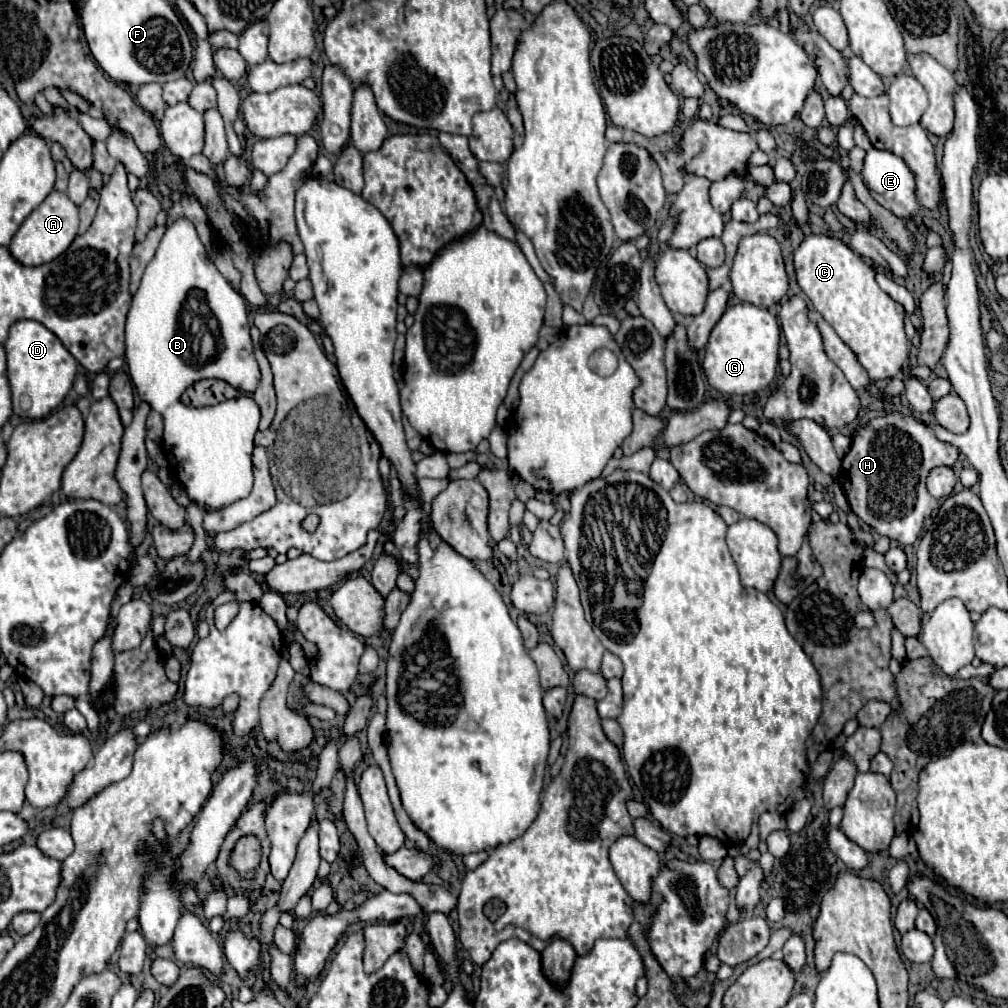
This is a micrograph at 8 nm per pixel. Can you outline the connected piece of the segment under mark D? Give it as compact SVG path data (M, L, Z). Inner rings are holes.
M16 321L10 327L10 337L4 343L4 349L8 355L8 381L12 389L14 413L30 419L46 417L68 395L78 371L78 361L68 353L62 341L38 321ZM22 397L30 399L28 409L20 407Z

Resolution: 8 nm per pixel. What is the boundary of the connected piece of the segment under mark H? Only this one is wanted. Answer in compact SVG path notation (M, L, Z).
M888 413L882 417L874 417L870 423L858 429L858 433L852 437L852 447L842 459L838 481L848 497L850 509L866 523L870 525L878 535L886 535L892 541L900 545L914 545L920 537L924 519L938 507L938 501L928 493L924 481L930 469L948 465L952 467L958 459L958 449L942 443L934 437L934 433L920 423L914 415L902 415L902 413Z

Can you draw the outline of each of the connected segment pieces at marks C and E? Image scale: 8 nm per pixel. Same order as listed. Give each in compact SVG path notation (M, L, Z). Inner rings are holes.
M808 235L794 253L800 289L812 307L834 327L838 337L856 353L872 381L892 379L902 373L910 353L904 333L904 307L876 283L876 267L856 255L844 241L832 235Z
M870 149L866 153L864 159L864 169L862 169L862 177L872 193L872 197L884 205L886 209L890 209L896 217L900 219L908 219L918 211L918 199L916 199L916 185L914 185L914 175L908 169L908 165L896 157L890 151L880 151L880 149Z

